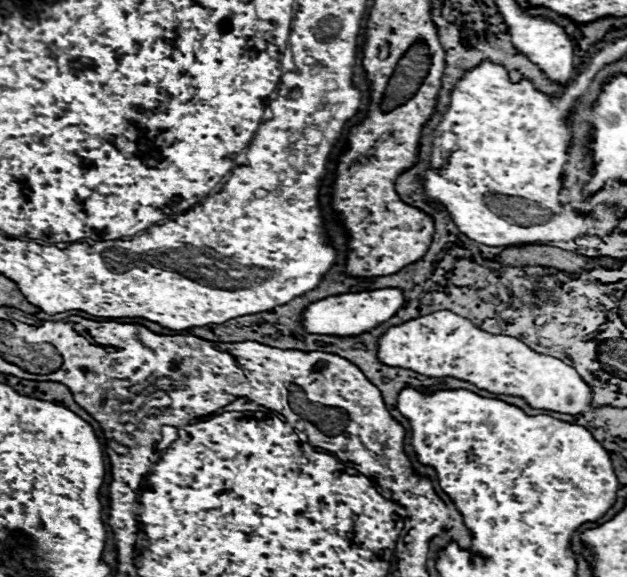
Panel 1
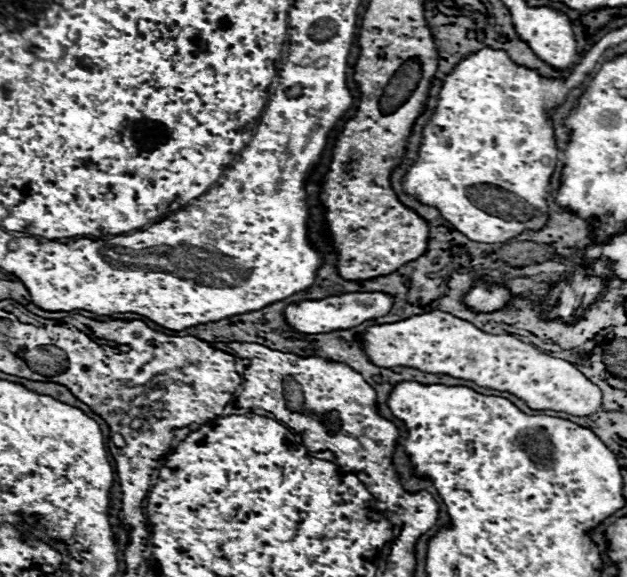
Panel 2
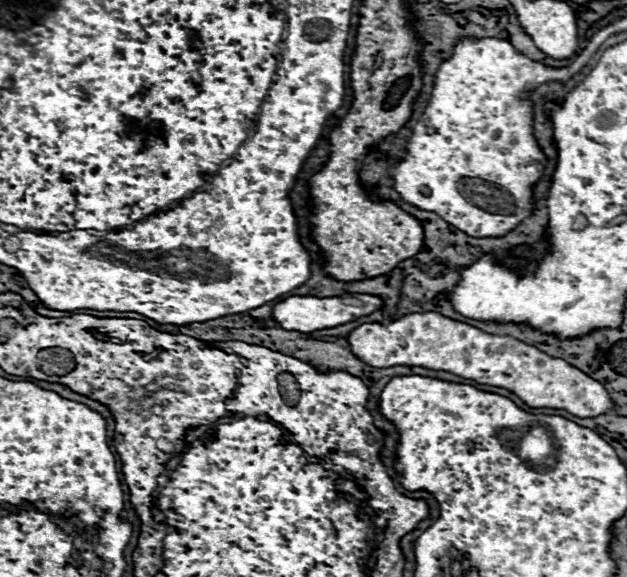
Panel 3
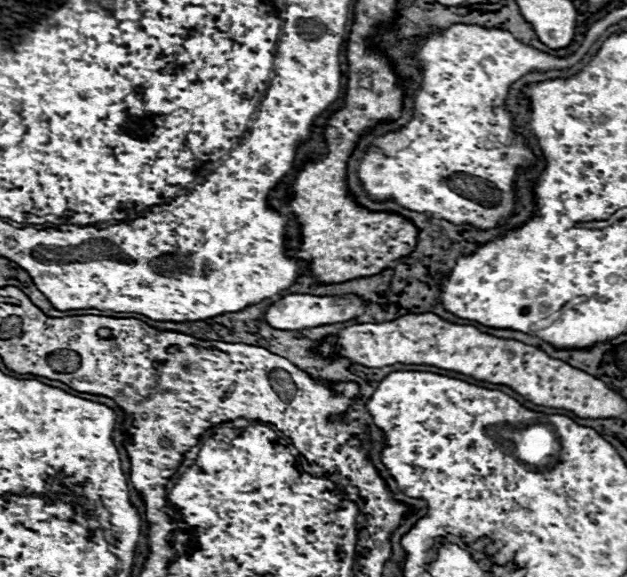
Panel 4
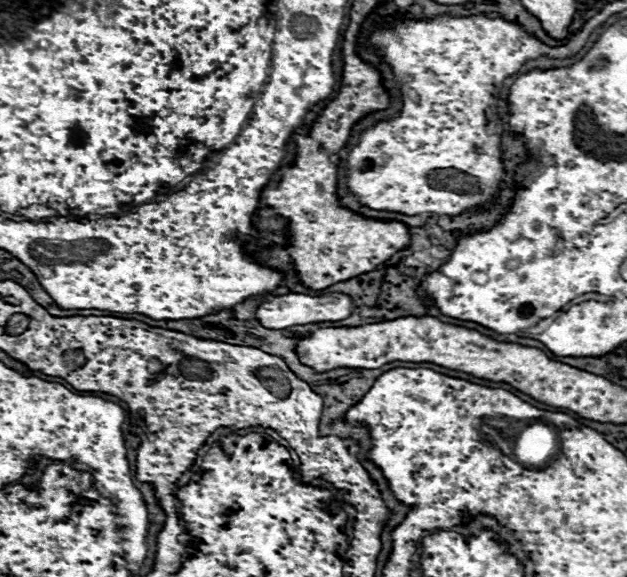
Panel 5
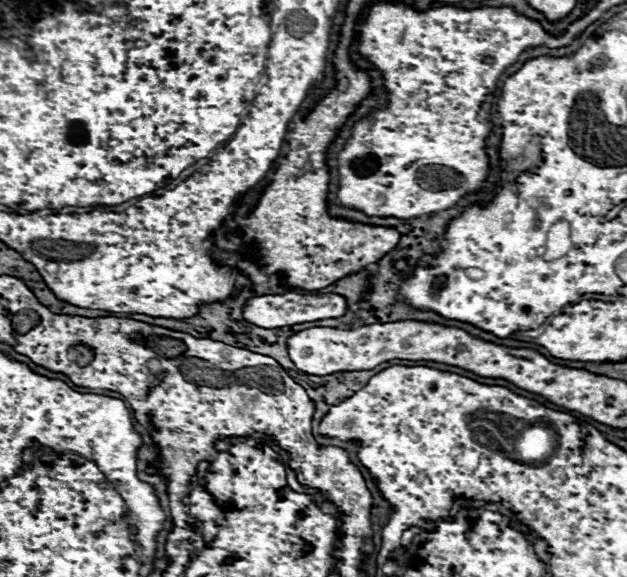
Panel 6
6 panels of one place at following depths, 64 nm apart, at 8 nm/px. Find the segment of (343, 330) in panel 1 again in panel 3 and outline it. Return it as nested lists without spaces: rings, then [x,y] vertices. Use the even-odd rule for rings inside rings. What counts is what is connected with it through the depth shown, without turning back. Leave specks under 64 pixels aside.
[[[344,294],[344,296],[332,296],[332,298],[314,298],[314,296],[290,296],[274,306],[272,318],[286,330],[296,332],[316,332],[326,328],[336,328],[346,322],[354,322],[362,316],[368,316],[376,310],[384,308],[384,300],[380,296],[372,294]]]

